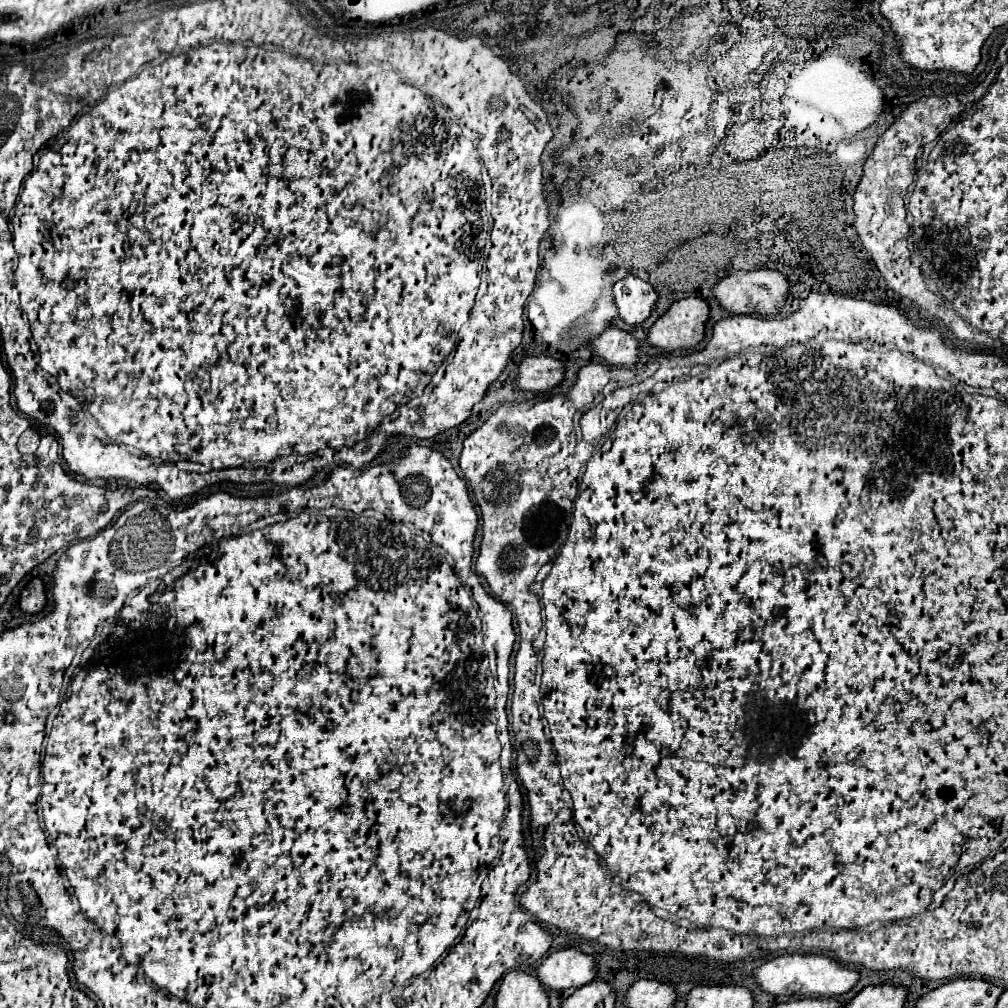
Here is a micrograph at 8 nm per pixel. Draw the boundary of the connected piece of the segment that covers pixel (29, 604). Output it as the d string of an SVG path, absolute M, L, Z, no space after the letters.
M34 577L20 595L20 609L26 613L40 613L46 607L46 591L42 579Z

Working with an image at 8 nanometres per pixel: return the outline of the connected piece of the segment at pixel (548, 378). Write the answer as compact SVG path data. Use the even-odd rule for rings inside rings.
M526 357L518 367L516 387L524 391L550 391L566 377L564 363L554 357Z

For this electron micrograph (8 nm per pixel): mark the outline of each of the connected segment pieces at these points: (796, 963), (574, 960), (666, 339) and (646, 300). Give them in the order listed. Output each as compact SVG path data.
M792 953L792 955L780 955L758 967L754 973L756 983L772 995L824 995L834 997L848 993L856 981L860 979L860 973L856 969L848 969L842 963L834 961L826 955L814 955L814 953Z
M562 949L544 959L536 977L546 989L578 989L598 977L598 963L578 949Z
M688 297L672 303L666 315L662 315L652 329L648 331L648 341L660 349L692 349L696 347L706 333L706 321L710 319L710 305L700 297Z
M628 275L614 285L614 299L620 309L620 317L630 325L640 325L652 315L660 295L648 281Z

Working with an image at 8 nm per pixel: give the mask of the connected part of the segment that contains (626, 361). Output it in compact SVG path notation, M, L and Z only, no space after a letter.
M610 327L600 337L592 339L592 349L608 365L634 365L640 359L638 339L622 327Z

